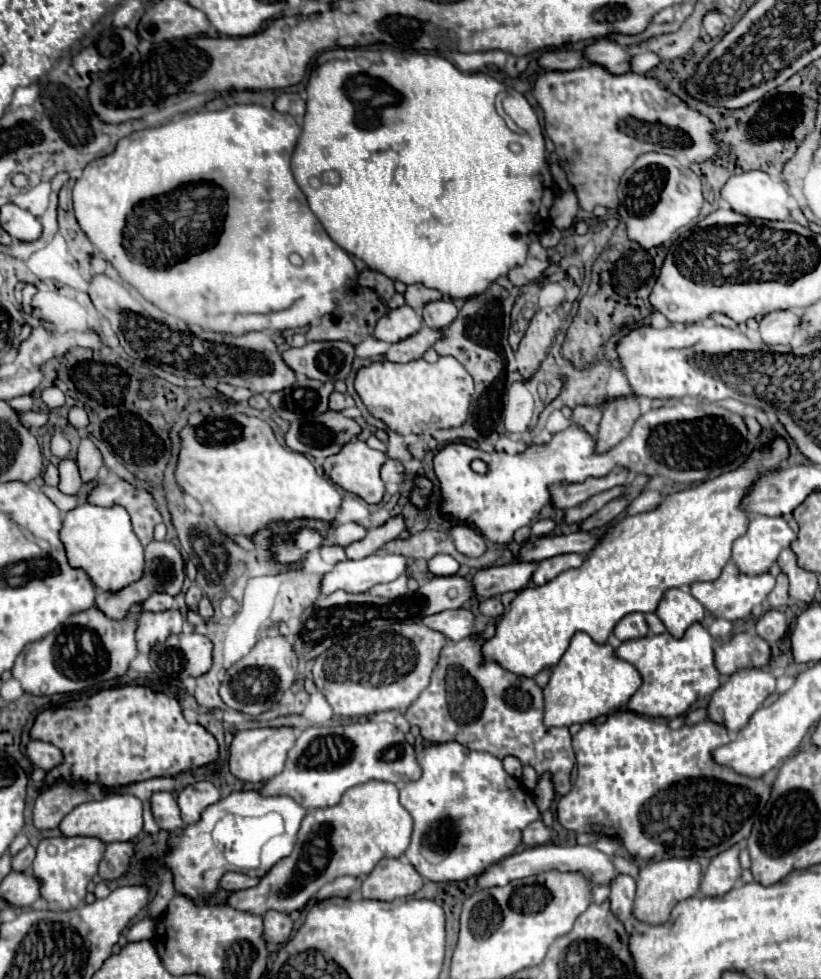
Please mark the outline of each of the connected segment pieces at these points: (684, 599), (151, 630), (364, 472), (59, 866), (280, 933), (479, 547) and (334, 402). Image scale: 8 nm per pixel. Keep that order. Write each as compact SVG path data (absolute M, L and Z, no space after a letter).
M671 588L663 594L655 614L665 624L667 632L675 638L683 638L685 630L703 620L705 608L691 596L687 588Z
M177 608L165 612L143 612L139 618L139 626L135 632L137 650L141 654L149 654L155 644L161 644L171 634L179 634L183 630L183 616Z
M355 440L355 442L349 442L341 448L339 454L335 456L329 456L323 464L323 470L325 474L337 484L341 486L343 490L347 492L353 492L357 494L359 498L363 498L367 504L379 504L383 500L383 494L385 494L385 484L381 480L381 466L383 462L387 460L387 456L379 450L373 450L369 448L365 442L361 440Z
M47 838L41 840L37 846L37 858L33 862L33 876L41 884L41 898L47 902L47 908L53 912L67 912L71 908L77 908L83 904L83 898L87 894L87 884L97 874L99 860L103 856L105 844L97 838Z
M273 910L263 914L263 940L267 940L267 946L287 942L291 930L293 930L293 922L289 920L287 914Z
M467 524L451 526L451 538L455 542L455 548L465 556L481 556L487 548L483 536Z
M341 392L331 394L331 400L329 400L331 410L345 410L345 408L351 408L351 406L355 406L355 402L349 394L341 394Z

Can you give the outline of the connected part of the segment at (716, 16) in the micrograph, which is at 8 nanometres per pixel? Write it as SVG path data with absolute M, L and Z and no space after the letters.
M711 10L707 12L707 16L703 16L703 30L711 36L719 36L725 30L725 22L723 22L723 14L719 10Z

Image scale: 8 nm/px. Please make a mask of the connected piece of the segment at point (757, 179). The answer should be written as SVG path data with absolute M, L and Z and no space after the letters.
M761 170L743 172L727 180L721 196L731 208L749 218L763 220L787 220L789 218L789 188L783 180L777 180Z

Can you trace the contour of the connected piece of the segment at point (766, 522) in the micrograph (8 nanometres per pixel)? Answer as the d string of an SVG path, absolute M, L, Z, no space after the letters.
M753 516L747 532L733 544L733 562L743 574L763 574L793 540L795 532L781 516Z

